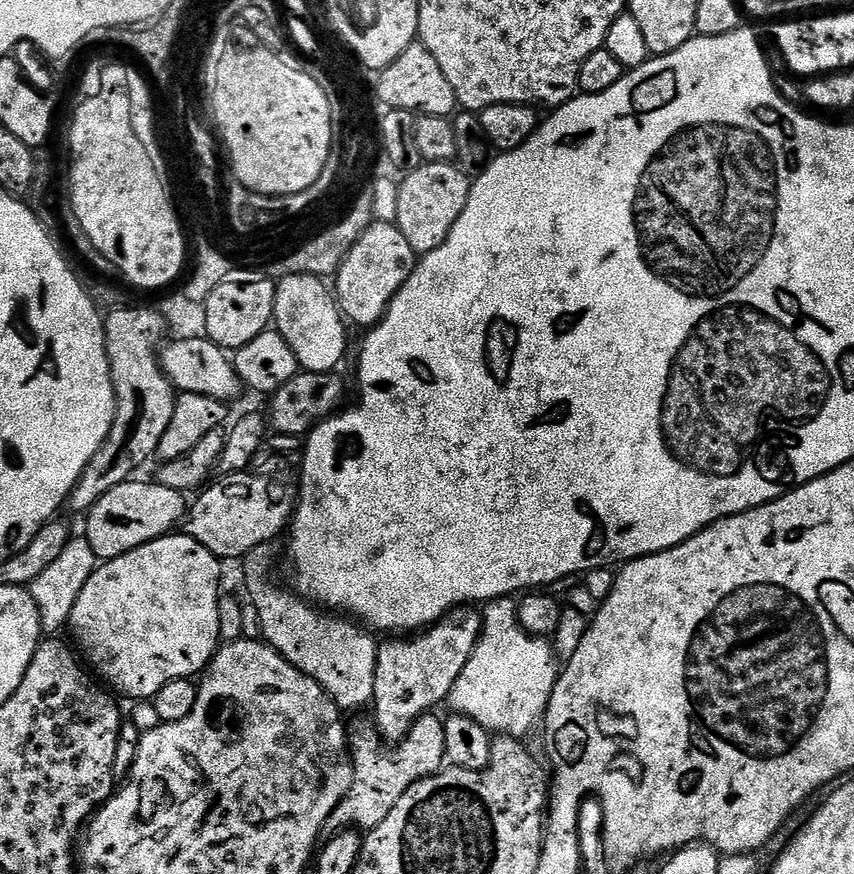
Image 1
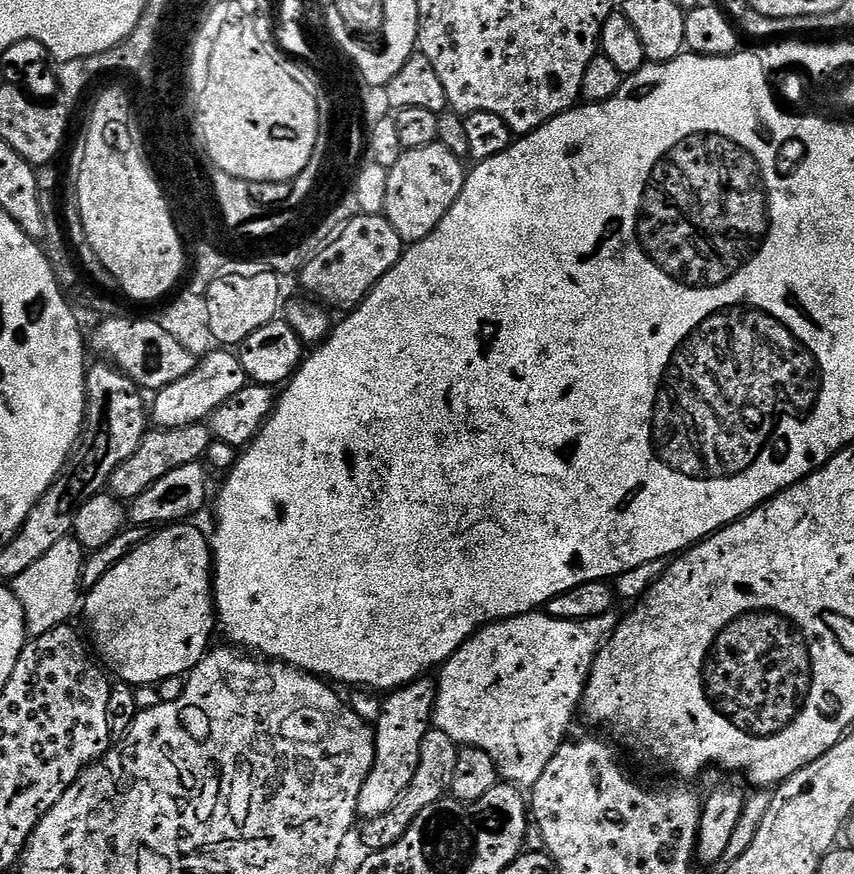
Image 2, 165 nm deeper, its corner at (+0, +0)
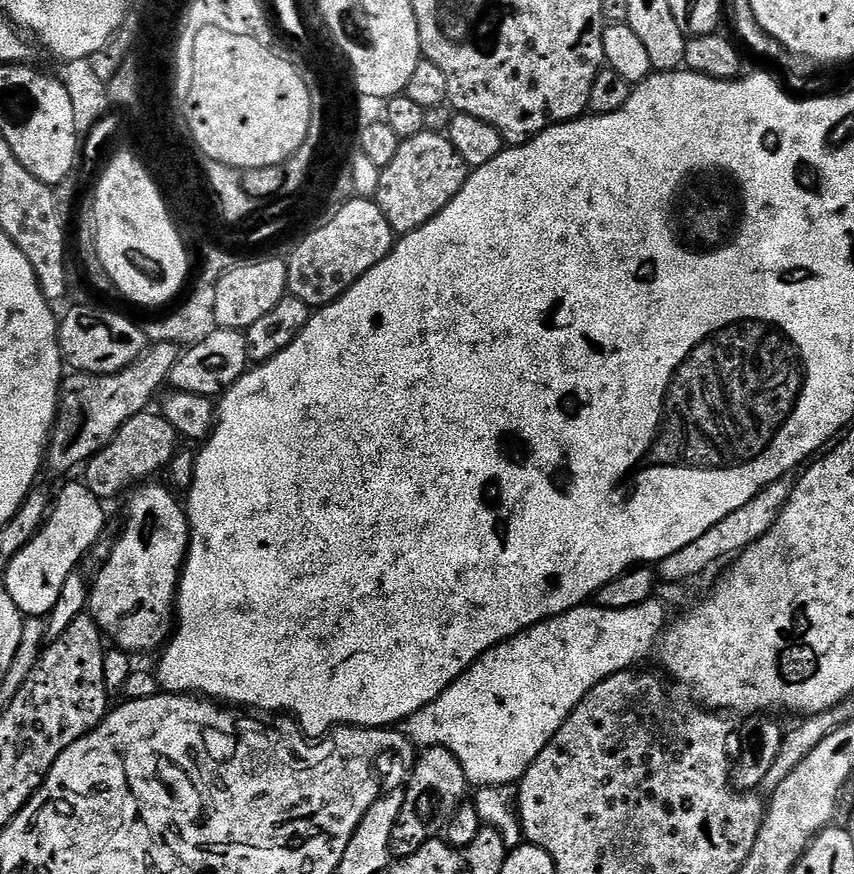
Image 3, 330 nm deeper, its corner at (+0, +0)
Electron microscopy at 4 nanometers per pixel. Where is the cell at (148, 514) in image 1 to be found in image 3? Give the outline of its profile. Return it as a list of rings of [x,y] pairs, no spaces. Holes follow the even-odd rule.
[[[83,482],[66,485],[60,497],[55,497],[48,519],[37,530],[36,537],[14,554],[14,562],[2,573],[2,586],[10,594],[14,606],[18,606],[21,616],[46,618],[52,613],[66,578],[81,567],[80,559],[84,560],[98,542],[106,523],[104,508],[102,501]]]

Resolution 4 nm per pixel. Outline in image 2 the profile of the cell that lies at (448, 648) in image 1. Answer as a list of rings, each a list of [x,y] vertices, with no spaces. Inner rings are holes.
[[[421,678],[383,697],[380,717],[374,720],[374,766],[370,774],[366,774],[366,782],[362,782],[362,791],[358,793],[357,817],[369,820],[381,816],[390,810],[390,806],[394,806],[394,802],[398,802],[402,790],[414,782],[414,774],[424,749],[424,739],[433,727],[432,711],[436,709],[436,684],[430,681],[431,679]]]

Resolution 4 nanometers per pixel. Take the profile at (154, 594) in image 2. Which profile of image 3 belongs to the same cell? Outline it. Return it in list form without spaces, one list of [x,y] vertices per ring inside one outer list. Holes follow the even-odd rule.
[[[156,482],[139,485],[127,497],[128,518],[123,521],[123,532],[109,560],[99,565],[97,572],[100,573],[96,581],[91,581],[88,598],[90,615],[101,633],[106,634],[117,649],[129,654],[148,652],[156,647],[159,649],[169,639],[174,628],[176,589],[180,586],[180,573],[188,557],[188,514],[185,505],[181,501],[179,504],[162,485],[152,483]]]

